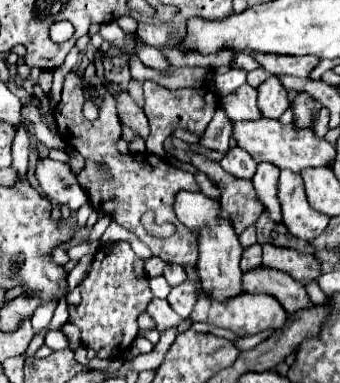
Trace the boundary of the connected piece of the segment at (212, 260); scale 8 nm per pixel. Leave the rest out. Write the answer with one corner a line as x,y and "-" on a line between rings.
181,190
175,196
173,210
181,224
197,232
197,244
199,244
197,272
199,272
199,278
203,280
203,288
209,290
215,300
225,300
229,296
241,294
243,288
241,288
239,258
243,248
235,236
235,230
231,228
231,220
219,220
219,200
209,198
203,192

